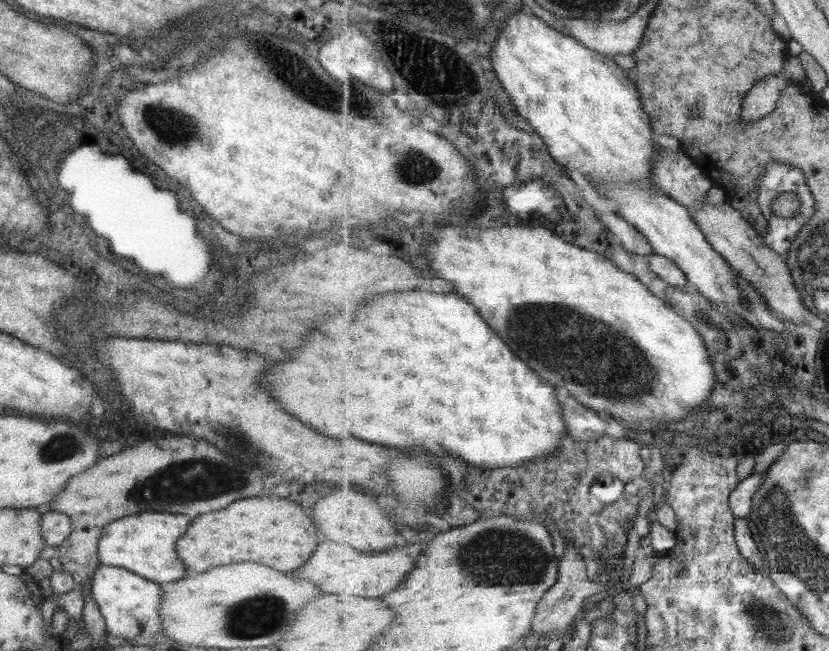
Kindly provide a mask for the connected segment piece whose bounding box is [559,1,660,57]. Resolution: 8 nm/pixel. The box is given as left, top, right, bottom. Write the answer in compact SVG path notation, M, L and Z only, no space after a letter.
M649 1L634 16L625 21L606 21L600 23L584 18L572 19L562 17L559 19L565 24L570 35L576 37L580 42L586 43L586 46L589 46L592 50L597 50L602 54L612 57L615 55L635 55L636 51L642 48L644 44L644 37L649 29L652 15L654 15L654 10L659 6L660 3L658 1Z

